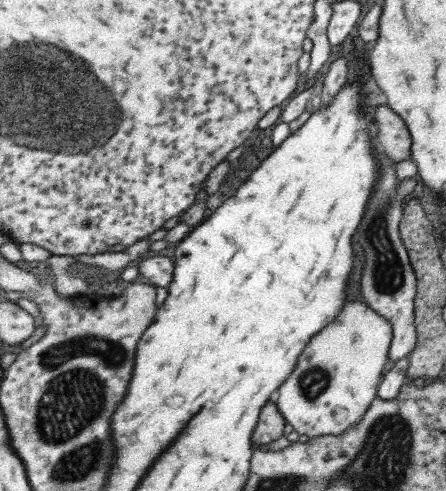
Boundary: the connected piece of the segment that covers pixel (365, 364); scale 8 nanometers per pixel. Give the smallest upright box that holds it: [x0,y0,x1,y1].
[277,302,391,438]

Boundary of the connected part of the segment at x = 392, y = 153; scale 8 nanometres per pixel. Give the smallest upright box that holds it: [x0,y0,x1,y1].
[373,104,410,164]

